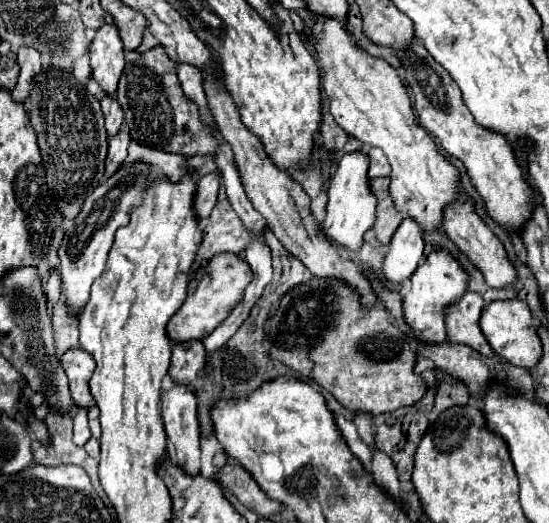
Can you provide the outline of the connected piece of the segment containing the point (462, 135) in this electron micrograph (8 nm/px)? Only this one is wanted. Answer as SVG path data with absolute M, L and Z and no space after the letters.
M413 40L407 48L399 52L399 56L401 66L407 74L407 84L415 96L419 124L441 142L445 152L463 162L473 186L485 200L489 216L503 228L519 230L523 222L527 222L527 218L531 216L533 188L529 180L523 178L523 170L517 164L507 138L501 132L483 128L475 122L473 114L463 104L461 90L455 80L441 64L435 62L435 58L431 58L427 48L419 40Z

